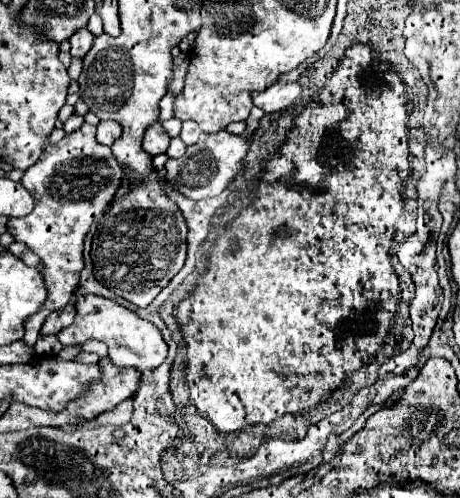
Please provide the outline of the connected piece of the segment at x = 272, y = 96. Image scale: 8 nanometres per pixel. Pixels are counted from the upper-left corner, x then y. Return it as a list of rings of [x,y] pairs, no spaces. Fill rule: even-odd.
[[[283,78],[277,80],[269,90],[253,94],[253,104],[265,110],[267,114],[273,114],[277,110],[283,110],[291,106],[301,96],[301,84],[299,82],[285,82]]]

